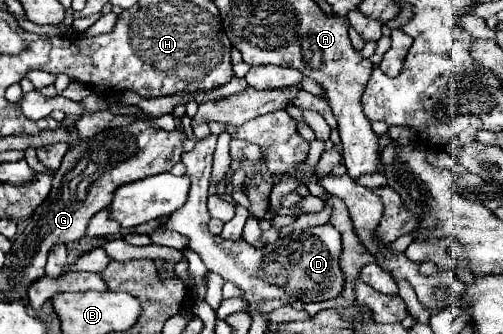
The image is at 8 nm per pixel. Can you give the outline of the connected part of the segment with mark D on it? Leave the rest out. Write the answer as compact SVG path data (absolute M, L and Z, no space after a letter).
M211 134L205 140L199 140L193 152L185 152L183 164L187 166L187 174L191 180L187 202L171 214L169 222L165 224L169 230L175 230L189 238L189 248L199 254L203 264L209 272L219 274L223 280L233 282L241 288L241 298L249 304L255 304L261 312L271 312L275 308L293 304L293 302L325 302L331 298L341 296L345 278L339 268L341 256L341 234L331 226L315 226L307 230L295 230L293 236L281 238L267 248L253 248L243 238L237 244L229 244L221 236L209 232L209 212L207 212L207 188L211 178L211 164L213 164L213 150L215 150L217 136Z

